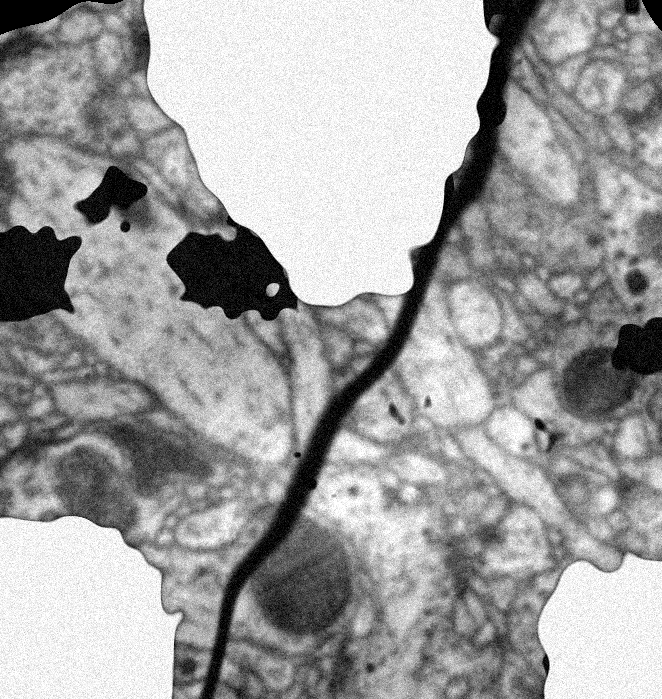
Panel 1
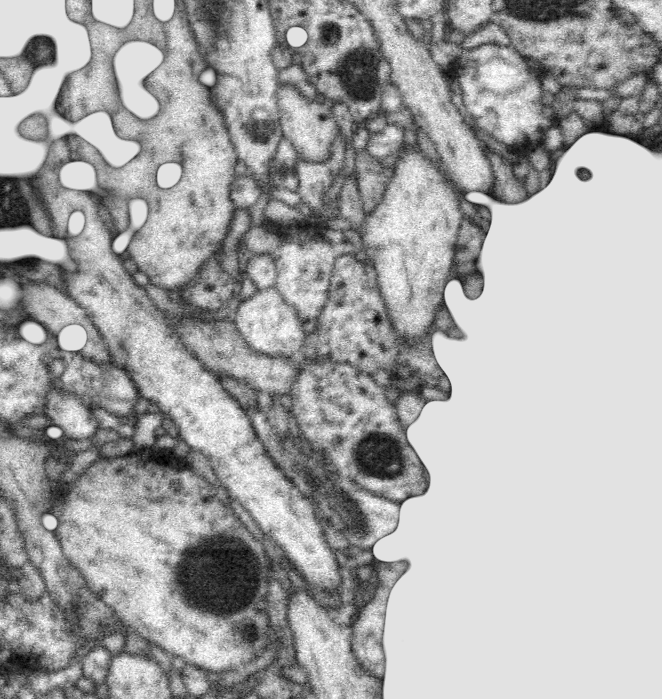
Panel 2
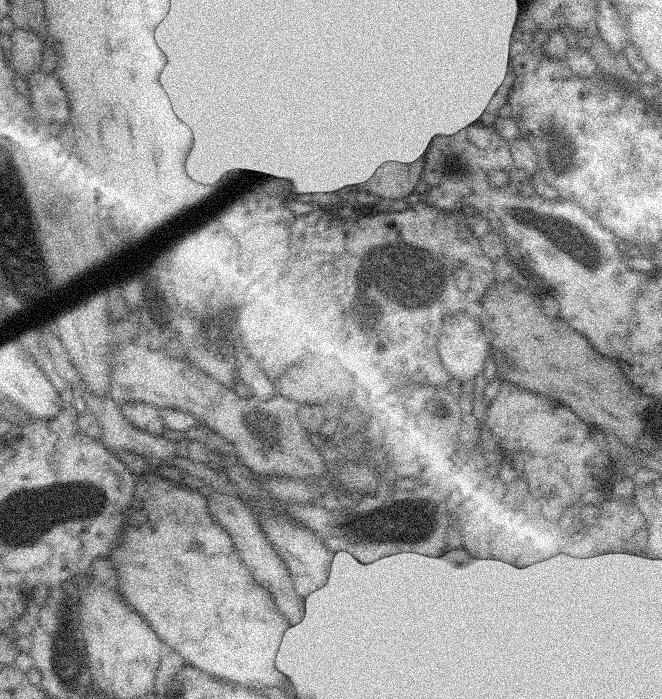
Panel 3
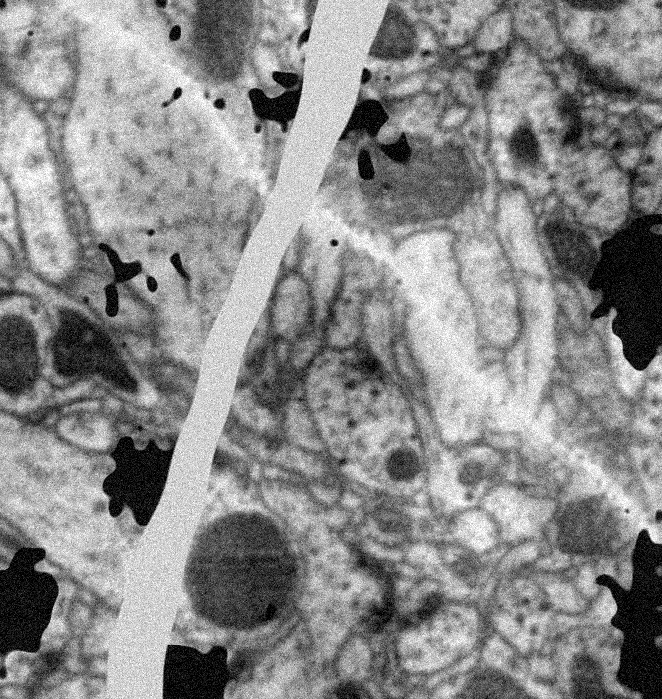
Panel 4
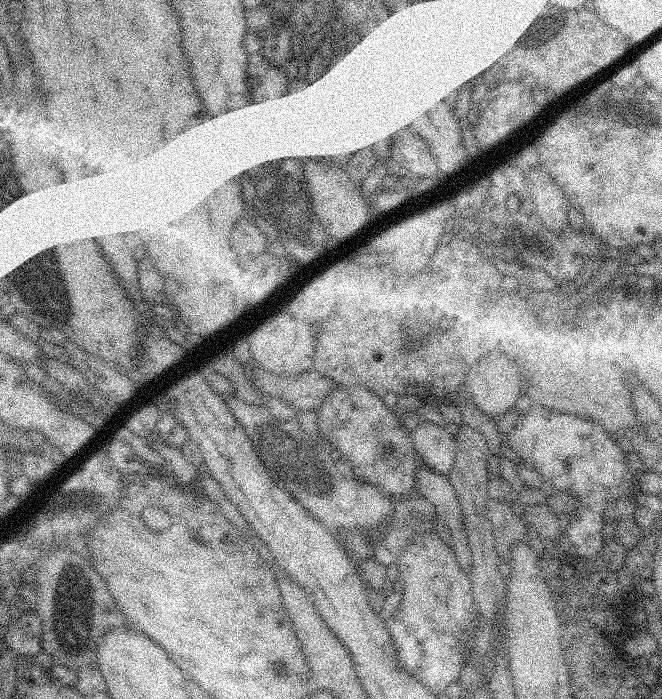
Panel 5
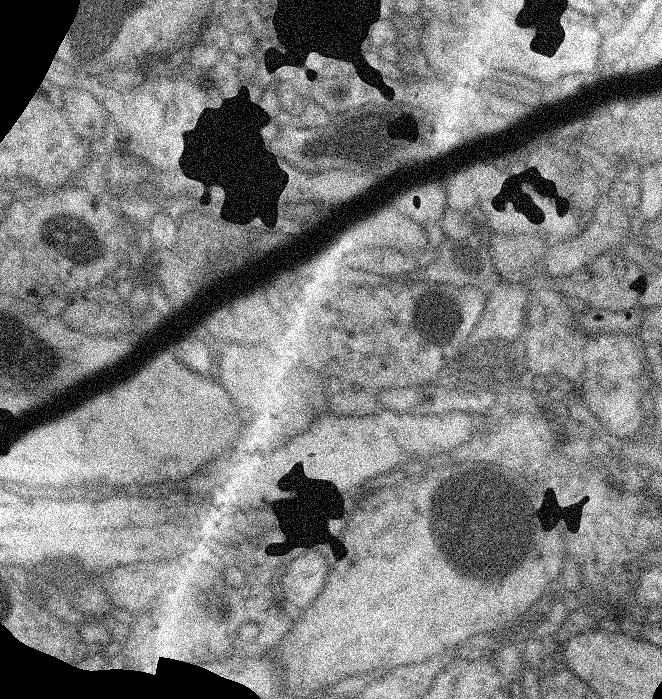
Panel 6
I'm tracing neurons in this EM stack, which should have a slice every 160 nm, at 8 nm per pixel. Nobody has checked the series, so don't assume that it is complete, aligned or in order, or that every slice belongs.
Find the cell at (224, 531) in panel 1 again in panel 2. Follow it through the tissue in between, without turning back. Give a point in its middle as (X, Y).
(74, 420)

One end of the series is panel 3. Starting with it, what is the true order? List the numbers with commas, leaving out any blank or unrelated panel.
3, 5, 2, 6, 4, 1

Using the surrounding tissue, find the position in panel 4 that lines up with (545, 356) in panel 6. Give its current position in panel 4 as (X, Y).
(421, 576)

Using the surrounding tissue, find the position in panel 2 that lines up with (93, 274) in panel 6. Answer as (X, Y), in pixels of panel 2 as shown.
(332, 78)

